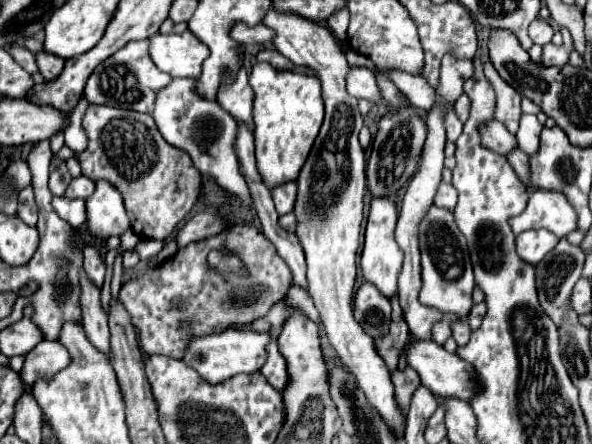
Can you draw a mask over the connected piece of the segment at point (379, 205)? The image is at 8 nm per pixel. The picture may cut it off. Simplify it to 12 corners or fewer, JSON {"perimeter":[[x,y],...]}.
{"perimeter":[[373,198],[361,270],[385,298],[399,294],[403,252],[395,202]]}

